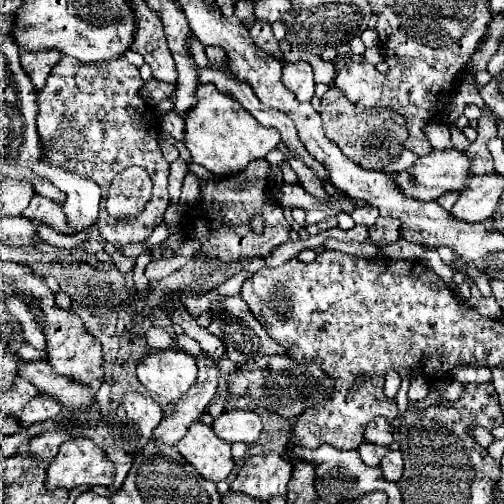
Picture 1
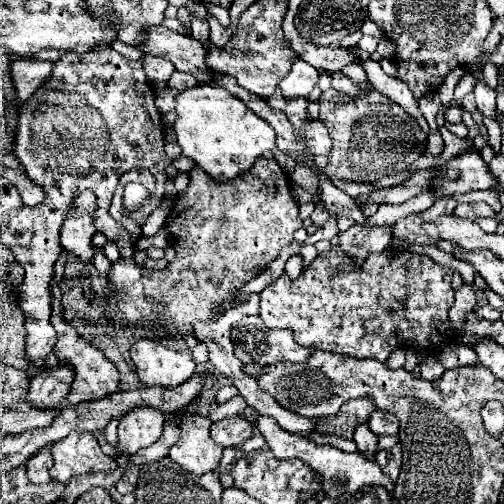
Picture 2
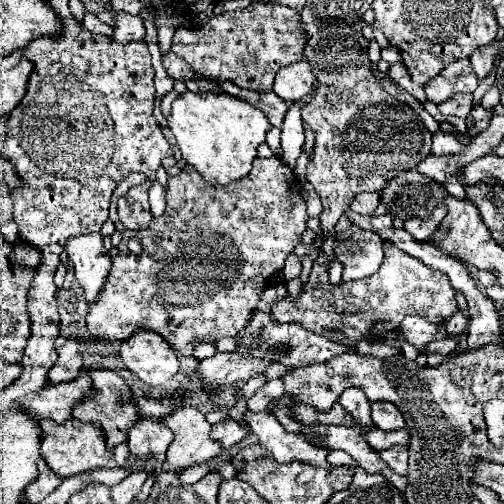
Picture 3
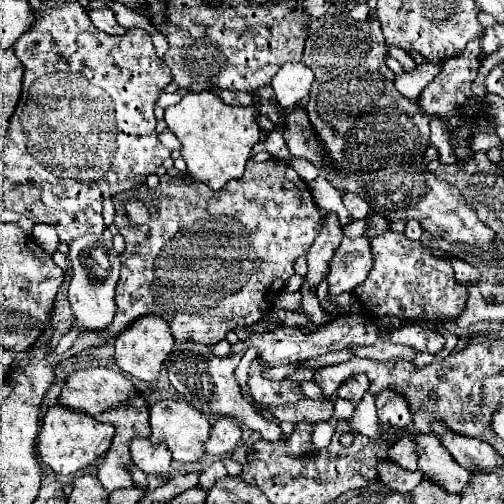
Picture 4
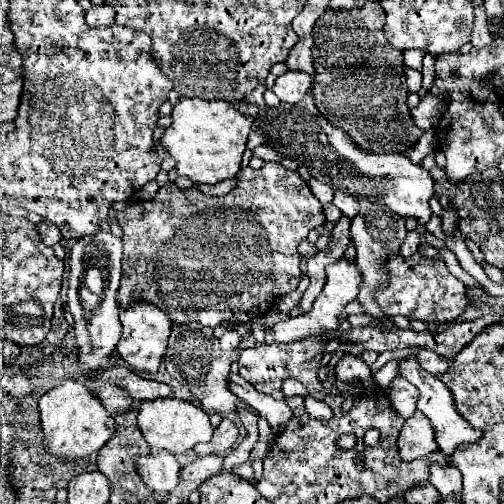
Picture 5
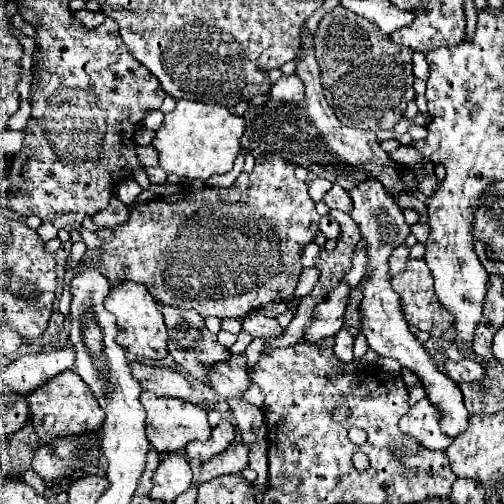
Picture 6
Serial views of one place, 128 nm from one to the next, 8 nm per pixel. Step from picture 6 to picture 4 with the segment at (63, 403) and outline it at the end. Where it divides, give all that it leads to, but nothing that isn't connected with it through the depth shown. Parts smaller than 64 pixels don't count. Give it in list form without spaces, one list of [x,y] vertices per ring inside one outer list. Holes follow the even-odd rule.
[[[60,404],[50,406],[42,422],[44,422],[42,432],[38,436],[40,460],[56,474],[64,474],[64,476],[74,474],[90,466],[96,458],[104,456],[114,438],[112,424],[96,422],[94,416],[84,416],[84,412],[72,412],[72,408],[60,408]]]

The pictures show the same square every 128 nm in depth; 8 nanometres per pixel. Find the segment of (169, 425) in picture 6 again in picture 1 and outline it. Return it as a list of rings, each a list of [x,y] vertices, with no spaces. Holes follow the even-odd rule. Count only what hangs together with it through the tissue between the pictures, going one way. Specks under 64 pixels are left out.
[[[194,422],[176,448],[202,478],[220,482],[232,472],[234,460],[230,454],[230,444],[220,440],[208,424]]]

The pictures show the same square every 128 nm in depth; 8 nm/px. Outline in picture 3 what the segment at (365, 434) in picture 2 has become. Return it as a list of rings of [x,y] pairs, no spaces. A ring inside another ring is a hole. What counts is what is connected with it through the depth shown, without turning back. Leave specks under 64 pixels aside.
[[[348,388],[344,390],[344,396],[340,396],[338,400],[352,416],[354,420],[358,420],[364,428],[372,426],[372,420],[370,420],[370,402],[368,398],[364,396],[364,392],[360,392],[358,388]]]

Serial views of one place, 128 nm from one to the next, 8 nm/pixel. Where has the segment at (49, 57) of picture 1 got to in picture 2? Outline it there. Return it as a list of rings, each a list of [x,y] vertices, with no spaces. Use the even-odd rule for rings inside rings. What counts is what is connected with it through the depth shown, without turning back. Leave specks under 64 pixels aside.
[[[34,58],[12,60],[10,76],[18,96],[18,104],[24,104],[28,96],[32,96],[42,86],[42,82],[50,76],[50,72],[52,72],[52,62],[42,62]]]

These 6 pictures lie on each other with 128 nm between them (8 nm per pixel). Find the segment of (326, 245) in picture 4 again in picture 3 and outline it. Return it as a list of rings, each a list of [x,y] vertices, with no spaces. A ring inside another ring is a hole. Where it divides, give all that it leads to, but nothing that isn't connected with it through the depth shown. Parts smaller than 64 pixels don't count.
[[[330,26],[308,36],[304,48],[304,60],[312,66],[316,76],[316,94],[302,108],[302,122],[310,126],[316,136],[314,156],[310,166],[306,168],[306,178],[322,198],[324,210],[320,214],[320,230],[326,238],[332,238],[336,234],[334,226],[338,218],[348,210],[356,194],[374,190],[374,186],[376,190],[380,190],[396,174],[416,168],[418,162],[430,156],[432,134],[408,104],[400,102],[380,86],[380,76],[370,66],[372,62],[368,58],[368,46],[370,40],[364,38],[364,34],[354,26]]]

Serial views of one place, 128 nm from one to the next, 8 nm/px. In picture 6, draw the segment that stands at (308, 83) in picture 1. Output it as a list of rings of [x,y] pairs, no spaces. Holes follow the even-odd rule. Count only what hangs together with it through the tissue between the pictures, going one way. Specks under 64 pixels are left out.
[[[292,74],[292,76],[284,76],[280,78],[272,90],[270,90],[270,96],[274,100],[284,100],[284,102],[296,102],[296,100],[302,100],[304,98],[304,84],[302,80]]]

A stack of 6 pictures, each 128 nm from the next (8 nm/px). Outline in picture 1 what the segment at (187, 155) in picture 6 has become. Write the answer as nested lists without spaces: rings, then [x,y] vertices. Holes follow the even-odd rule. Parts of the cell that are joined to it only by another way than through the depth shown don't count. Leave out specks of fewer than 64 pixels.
[[[198,84],[196,106],[186,112],[184,122],[184,146],[192,154],[192,160],[202,164],[214,176],[242,172],[252,160],[264,158],[280,142],[280,132],[276,128],[262,126],[238,100],[222,94],[214,84]]]

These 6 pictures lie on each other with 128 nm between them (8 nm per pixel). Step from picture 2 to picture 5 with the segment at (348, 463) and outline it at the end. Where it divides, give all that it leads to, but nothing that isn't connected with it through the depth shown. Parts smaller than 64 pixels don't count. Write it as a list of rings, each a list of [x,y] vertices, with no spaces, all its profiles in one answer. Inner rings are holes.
[[[174,324],[166,350],[166,370],[172,378],[184,382],[190,392],[200,400],[204,410],[234,412],[236,408],[250,408],[228,390],[228,374],[232,356],[220,356],[218,340],[210,328],[192,330],[188,324]]]

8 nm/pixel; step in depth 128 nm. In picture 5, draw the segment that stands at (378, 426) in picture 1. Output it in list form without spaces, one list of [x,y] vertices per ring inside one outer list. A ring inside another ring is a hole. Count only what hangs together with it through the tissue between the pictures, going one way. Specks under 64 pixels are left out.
[[[396,376],[392,382],[390,382],[390,388],[388,388],[388,396],[392,400],[392,406],[394,410],[404,416],[404,418],[410,418],[414,412],[416,412],[416,402],[418,402],[418,392],[416,388],[404,380],[402,376]]]

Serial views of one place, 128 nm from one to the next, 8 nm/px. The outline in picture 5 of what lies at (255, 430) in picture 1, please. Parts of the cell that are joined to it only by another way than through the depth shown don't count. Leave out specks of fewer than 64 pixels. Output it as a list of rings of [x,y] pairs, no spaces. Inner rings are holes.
[[[224,418],[224,420],[218,424],[218,428],[214,430],[214,438],[212,438],[208,444],[196,444],[194,452],[196,452],[198,456],[224,454],[226,450],[230,450],[230,448],[236,444],[238,434],[240,434],[240,432],[238,432],[236,424],[234,424],[232,420],[228,420],[228,418]]]

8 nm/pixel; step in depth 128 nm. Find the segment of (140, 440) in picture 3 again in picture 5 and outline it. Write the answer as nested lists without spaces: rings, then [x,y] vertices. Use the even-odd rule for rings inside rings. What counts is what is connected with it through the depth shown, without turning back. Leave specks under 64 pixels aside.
[[[170,452],[140,456],[136,466],[144,484],[158,494],[168,494],[180,484],[180,462]]]

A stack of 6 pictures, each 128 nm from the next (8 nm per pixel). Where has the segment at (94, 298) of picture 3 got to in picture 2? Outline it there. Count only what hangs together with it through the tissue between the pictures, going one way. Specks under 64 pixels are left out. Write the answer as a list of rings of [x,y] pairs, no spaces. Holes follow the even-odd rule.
[[[82,192],[74,206],[70,216],[64,222],[62,228],[62,248],[66,248],[70,254],[80,258],[84,264],[92,262],[92,256],[96,252],[92,244],[92,236],[96,234],[96,228],[92,224],[92,212],[96,210],[96,198],[92,192]]]

